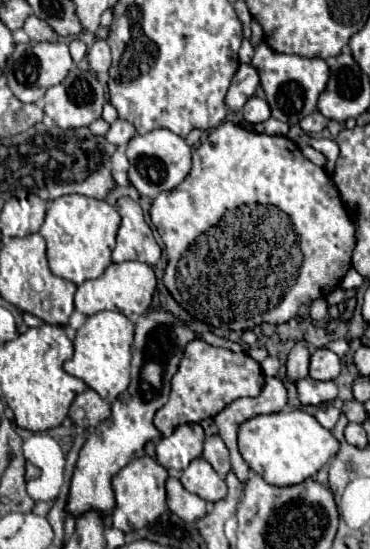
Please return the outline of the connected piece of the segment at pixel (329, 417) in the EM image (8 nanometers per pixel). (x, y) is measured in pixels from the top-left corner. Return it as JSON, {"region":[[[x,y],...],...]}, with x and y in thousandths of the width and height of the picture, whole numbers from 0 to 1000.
{"region":[[[878,736],[878,740],[868,740],[868,743],[857,747],[851,761],[862,765],[862,772],[868,772],[868,776],[878,776],[884,783],[900,783],[900,776],[905,776],[905,769],[911,769],[916,754],[922,754],[922,750],[916,750],[905,740]]]}

